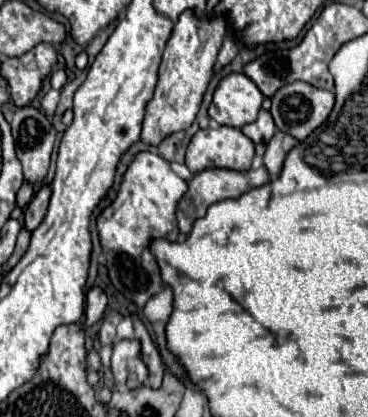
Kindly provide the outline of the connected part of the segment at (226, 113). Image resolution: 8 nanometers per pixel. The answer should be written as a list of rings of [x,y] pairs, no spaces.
[[[245,73],[225,75],[213,91],[209,117],[219,125],[243,127],[257,119],[263,93]]]

